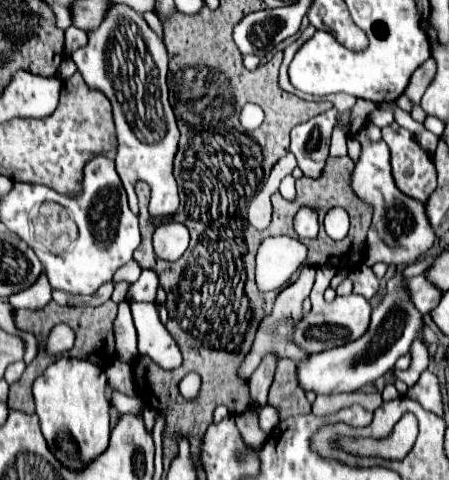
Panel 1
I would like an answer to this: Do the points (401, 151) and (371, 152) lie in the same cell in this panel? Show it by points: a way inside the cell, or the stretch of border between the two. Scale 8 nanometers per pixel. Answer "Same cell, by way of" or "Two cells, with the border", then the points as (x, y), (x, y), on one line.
Two cells, with the border (382, 140), (387, 143), (391, 150), (391, 170), (398, 189), (411, 198), (419, 199), (419, 202), (426, 202)

